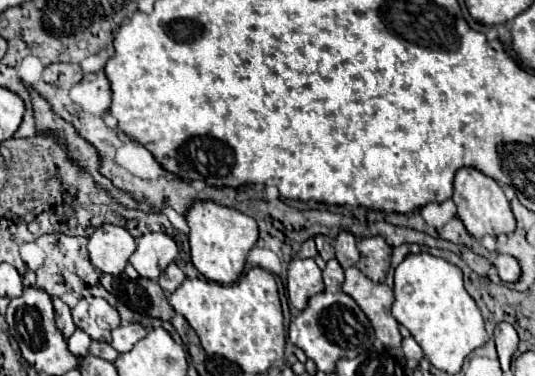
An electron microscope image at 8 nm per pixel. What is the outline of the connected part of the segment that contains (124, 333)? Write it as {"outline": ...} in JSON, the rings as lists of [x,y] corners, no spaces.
{"outline":[[[123,323],[121,327],[113,329],[113,341],[111,345],[119,351],[125,353],[129,351],[139,339],[143,339],[147,335],[147,329],[141,323]]]}

